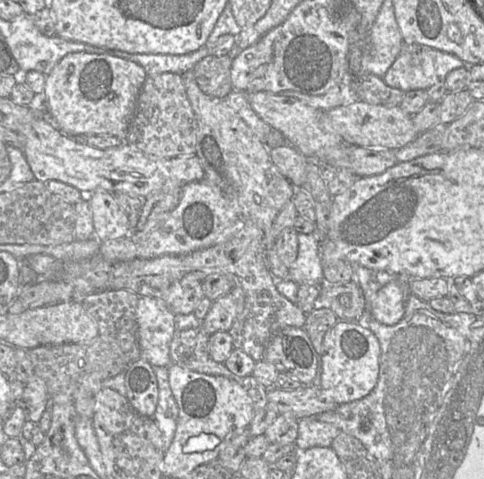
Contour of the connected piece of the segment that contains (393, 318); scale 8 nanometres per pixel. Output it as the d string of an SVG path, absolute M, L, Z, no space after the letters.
M410 279L387 283L377 291L369 306L369 315L372 319L385 325L398 323L404 315L409 293Z

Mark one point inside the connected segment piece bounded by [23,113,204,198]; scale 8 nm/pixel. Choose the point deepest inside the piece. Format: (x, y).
(52, 155)

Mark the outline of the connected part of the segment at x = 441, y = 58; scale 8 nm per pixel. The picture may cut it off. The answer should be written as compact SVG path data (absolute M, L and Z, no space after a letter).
M404 43L382 79L388 86L404 92L418 89L426 91L434 84L444 81L450 71L465 66L467 65L453 54L425 45Z

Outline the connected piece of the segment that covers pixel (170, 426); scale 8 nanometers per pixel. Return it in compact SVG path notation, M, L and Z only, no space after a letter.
M153 366L153 370L158 383L158 402L152 418L162 433L166 452L175 436L179 410L169 385L167 367Z

